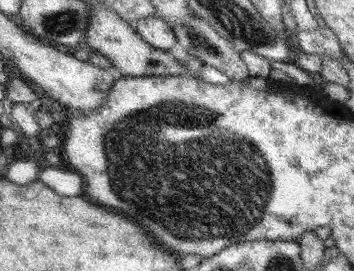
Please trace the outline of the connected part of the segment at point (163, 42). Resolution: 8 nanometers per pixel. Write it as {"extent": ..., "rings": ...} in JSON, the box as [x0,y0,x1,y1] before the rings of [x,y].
{"extent":[131,17,177,52],"rings":[[[158,17],[139,18],[131,25],[133,30],[138,32],[140,38],[148,42],[149,45],[154,46],[154,48],[170,52],[177,45],[177,39],[171,30],[171,26]]]}

